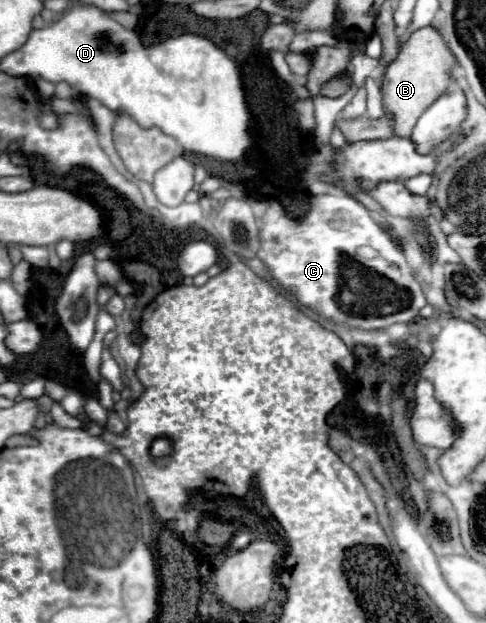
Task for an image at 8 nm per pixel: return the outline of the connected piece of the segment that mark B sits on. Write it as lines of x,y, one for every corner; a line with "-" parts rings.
431,25
417,29
415,33
411,33
411,37
403,43
397,59
387,67
385,77
383,77
383,107
389,109
389,113
393,113
397,125
393,125
393,129
397,129
395,135
399,137
409,137
417,119
423,115
423,111
437,99
441,97
451,79
453,79
453,67
455,67
455,57
447,47
447,41
443,39
443,35
433,29

